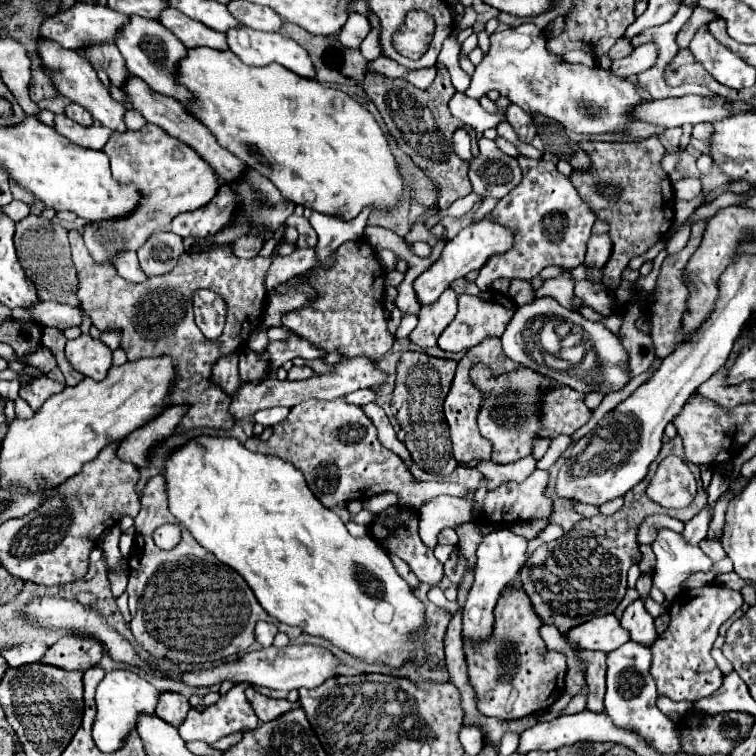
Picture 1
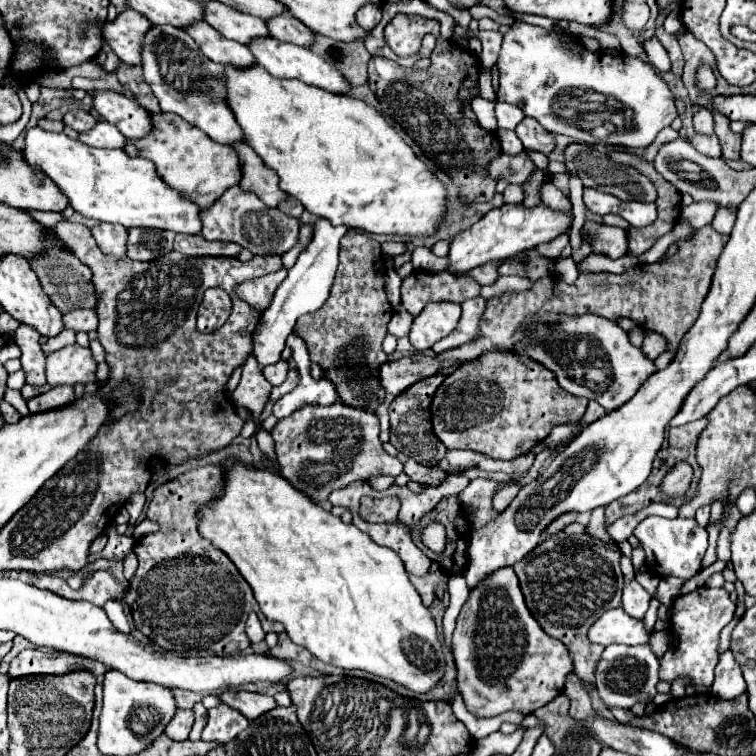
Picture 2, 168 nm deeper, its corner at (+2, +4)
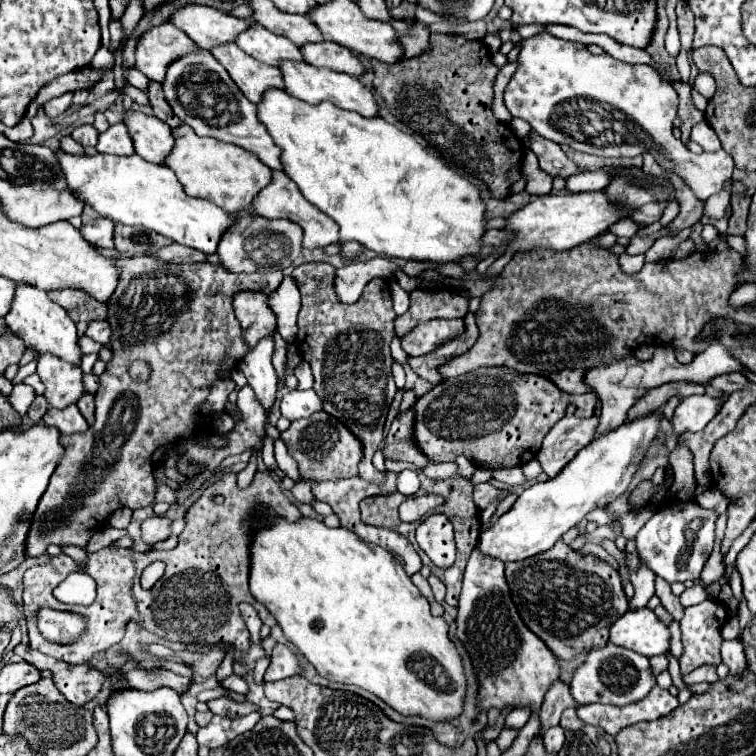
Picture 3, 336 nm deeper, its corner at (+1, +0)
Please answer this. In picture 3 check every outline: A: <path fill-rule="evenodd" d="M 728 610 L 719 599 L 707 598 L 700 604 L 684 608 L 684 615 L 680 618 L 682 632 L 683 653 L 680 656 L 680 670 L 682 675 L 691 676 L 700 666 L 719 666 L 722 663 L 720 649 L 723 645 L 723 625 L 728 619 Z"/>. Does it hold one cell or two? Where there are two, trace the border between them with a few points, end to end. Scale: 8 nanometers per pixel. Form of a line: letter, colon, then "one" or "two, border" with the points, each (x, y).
A: one

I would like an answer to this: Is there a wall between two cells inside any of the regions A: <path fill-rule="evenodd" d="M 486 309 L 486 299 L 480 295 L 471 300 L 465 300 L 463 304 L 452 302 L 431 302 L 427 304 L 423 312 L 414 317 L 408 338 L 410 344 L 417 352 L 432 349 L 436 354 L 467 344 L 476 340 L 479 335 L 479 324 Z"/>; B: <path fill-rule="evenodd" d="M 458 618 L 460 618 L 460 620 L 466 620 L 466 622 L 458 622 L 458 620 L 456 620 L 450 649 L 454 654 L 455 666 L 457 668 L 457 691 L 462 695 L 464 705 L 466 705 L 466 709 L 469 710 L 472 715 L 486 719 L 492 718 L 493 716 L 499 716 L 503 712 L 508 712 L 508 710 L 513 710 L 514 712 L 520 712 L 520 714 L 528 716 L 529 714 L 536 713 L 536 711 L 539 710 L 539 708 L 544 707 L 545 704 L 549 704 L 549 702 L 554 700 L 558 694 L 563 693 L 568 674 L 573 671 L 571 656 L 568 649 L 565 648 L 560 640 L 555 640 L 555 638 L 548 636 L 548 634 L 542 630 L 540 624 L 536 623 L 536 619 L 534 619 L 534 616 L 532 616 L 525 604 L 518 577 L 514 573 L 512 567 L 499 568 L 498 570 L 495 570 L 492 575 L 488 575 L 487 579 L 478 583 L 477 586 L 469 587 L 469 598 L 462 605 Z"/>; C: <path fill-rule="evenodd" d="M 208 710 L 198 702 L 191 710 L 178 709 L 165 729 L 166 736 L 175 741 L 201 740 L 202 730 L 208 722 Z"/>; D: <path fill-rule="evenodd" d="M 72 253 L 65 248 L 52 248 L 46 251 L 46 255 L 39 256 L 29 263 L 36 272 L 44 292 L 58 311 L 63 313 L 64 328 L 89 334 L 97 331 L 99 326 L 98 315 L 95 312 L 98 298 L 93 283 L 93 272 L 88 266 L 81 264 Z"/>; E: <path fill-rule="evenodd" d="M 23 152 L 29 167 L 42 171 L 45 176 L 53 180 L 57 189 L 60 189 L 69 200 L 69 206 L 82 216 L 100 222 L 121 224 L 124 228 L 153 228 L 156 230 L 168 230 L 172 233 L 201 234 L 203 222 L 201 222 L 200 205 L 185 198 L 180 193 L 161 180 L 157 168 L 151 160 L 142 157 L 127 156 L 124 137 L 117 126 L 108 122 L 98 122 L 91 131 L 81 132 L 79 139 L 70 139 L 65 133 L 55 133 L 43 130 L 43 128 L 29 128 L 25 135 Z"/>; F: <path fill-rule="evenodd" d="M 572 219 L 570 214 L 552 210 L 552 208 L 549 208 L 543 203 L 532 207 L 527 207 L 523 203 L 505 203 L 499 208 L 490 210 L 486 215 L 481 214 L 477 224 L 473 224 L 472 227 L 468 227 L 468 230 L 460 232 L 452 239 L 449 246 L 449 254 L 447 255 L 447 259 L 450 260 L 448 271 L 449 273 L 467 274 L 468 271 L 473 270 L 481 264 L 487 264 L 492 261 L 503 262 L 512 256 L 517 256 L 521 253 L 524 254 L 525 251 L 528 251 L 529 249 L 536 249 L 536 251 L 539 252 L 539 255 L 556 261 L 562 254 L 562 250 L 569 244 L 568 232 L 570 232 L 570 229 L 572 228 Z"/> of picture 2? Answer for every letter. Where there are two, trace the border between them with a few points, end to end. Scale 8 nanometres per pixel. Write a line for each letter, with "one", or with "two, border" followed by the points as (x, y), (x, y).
A: two, border (461, 304), (460, 316), (455, 328), (442, 339), (439, 339), (432, 348)
B: one
C: two, border (191, 709), (194, 714), (194, 721), (188, 735), (189, 738)
D: two, border (94, 309), (81, 307), (63, 313)
E: two, border (79, 140), (93, 147), (122, 149)
F: two, border (567, 234), (561, 233), (554, 239), (540, 243), (536, 248)

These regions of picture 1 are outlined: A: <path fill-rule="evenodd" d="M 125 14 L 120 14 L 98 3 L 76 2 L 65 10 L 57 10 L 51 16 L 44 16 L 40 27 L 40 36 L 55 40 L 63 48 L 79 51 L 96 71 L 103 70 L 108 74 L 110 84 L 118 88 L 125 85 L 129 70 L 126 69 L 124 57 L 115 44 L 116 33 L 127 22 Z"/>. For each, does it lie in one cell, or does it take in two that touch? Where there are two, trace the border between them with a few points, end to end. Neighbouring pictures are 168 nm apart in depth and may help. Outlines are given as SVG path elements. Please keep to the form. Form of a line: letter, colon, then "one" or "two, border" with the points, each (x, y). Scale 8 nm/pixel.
A: two, border (114, 41), (88, 44), (78, 50)

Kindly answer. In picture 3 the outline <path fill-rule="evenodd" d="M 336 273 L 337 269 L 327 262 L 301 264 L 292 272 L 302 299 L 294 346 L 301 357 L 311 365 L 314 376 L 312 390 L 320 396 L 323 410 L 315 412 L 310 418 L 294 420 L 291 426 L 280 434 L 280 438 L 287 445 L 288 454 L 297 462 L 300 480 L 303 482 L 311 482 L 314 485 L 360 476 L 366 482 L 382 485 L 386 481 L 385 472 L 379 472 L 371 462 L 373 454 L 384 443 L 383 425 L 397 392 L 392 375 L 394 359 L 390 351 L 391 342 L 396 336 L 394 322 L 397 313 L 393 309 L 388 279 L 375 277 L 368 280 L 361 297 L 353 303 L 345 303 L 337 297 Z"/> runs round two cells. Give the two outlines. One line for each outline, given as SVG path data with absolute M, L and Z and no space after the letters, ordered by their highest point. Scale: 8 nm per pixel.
M327 262L305 263L293 270L292 276L295 278L302 299L294 346L298 349L301 357L311 365L314 376L312 390L320 396L324 412L348 425L352 432L360 437L361 443L364 445L363 459L358 465L358 476L371 484L382 485L386 481L385 472L379 472L371 462L373 454L384 443L383 425L397 392L397 386L395 386L392 375L394 359L390 351L391 342L396 336L394 322L397 319L397 313L393 309L388 279L375 277L368 280L361 297L353 303L345 303L337 297L335 290L336 273L337 269Z
M324 410L315 412L310 418L294 420L290 425L280 434L280 438L287 445L288 454L297 462L300 480L314 485L358 476L358 465L363 459L364 445L348 425Z

